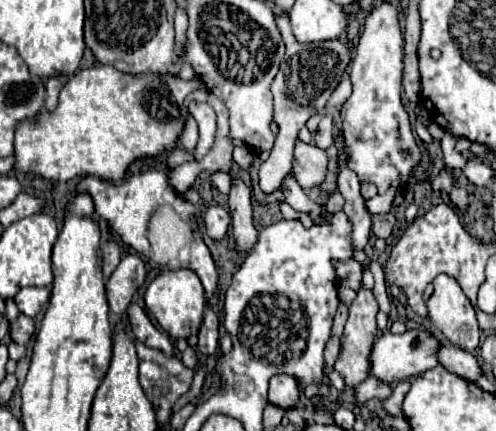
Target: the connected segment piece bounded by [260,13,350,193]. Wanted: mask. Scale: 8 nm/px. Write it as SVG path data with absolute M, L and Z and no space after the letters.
M288 13L276 15L276 27L286 43L286 53L280 63L280 71L272 83L274 95L274 121L278 123L280 131L276 135L276 143L272 147L270 157L260 167L260 187L264 193L272 193L280 187L280 179L290 173L292 169L292 151L298 141L300 127L318 111L324 111L328 97L332 95L334 87L340 83L342 73L348 69L350 55L342 41L320 41L320 43L298 43L288 27Z

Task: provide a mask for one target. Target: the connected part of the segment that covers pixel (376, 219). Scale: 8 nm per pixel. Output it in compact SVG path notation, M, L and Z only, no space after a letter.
M386 213L386 215L374 215L374 217L372 217L372 231L374 231L374 235L376 235L376 237L388 239L388 237L392 235L394 223L396 223L394 213Z

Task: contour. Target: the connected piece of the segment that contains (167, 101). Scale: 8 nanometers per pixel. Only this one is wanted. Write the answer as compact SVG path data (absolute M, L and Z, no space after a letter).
M94 65L94 67L88 67L88 69L82 69L78 71L74 77L68 79L68 83L62 87L60 91L60 99L58 99L58 107L52 111L52 113L40 113L34 121L22 121L16 129L16 139L14 139L14 155L16 155L16 169L20 169L22 173L28 173L28 175L38 175L38 177L44 177L44 179L52 179L52 181L70 181L74 177L82 177L82 175L96 175L100 179L106 179L106 181L120 181L124 177L124 173L128 171L128 167L136 161L136 159L144 159L144 157L158 157L162 153L170 153L182 131L184 131L184 125L186 125L186 119L188 119L188 109L184 105L186 97L198 89L198 81L196 77L190 79L190 81L184 81L176 75L170 75L170 73L122 73L118 71L116 67L112 65Z

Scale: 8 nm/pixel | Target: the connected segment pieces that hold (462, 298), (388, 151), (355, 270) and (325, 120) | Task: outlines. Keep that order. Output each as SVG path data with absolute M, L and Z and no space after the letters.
M438 275L432 285L434 293L426 301L430 319L456 347L474 351L480 341L480 329L472 303L450 275Z
M382 1L374 11L370 11L364 19L358 45L354 49L354 57L350 63L350 79L352 79L352 95L340 109L342 117L342 131L346 137L346 145L350 149L348 153L348 167L356 171L360 181L374 183L378 187L378 193L384 193L390 185L404 185L410 177L410 171L420 161L420 149L416 145L416 139L410 129L410 121L406 119L408 113L400 101L402 91L402 31L398 21L398 11L394 3Z
M350 259L348 263L336 263L336 275L340 279L340 285L356 291L362 283L362 265L354 259Z
M326 111L326 115L322 117L318 131L314 133L314 145L320 149L328 149L334 143L334 135L332 135L332 121L334 121L334 113Z

